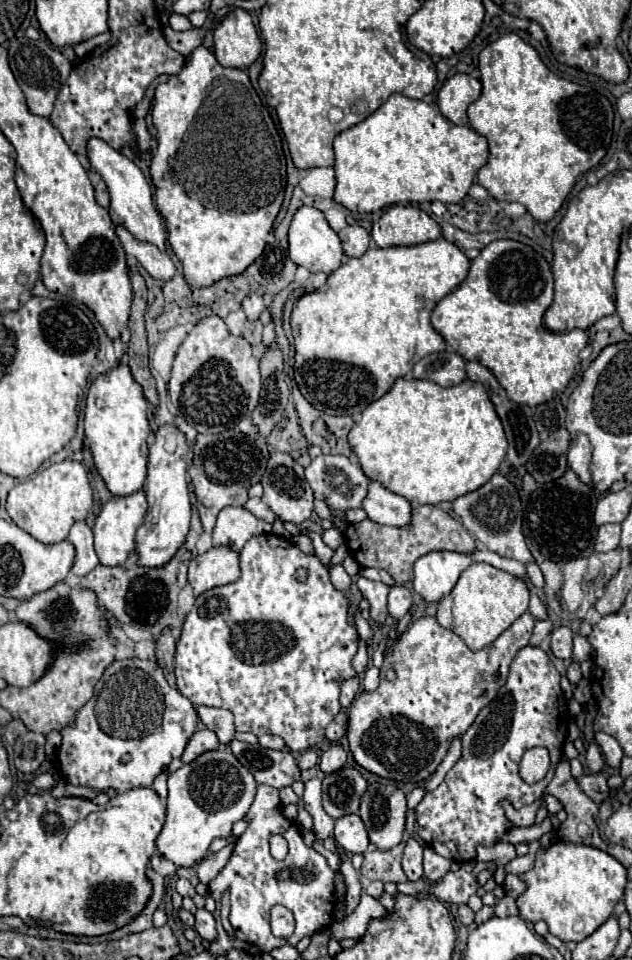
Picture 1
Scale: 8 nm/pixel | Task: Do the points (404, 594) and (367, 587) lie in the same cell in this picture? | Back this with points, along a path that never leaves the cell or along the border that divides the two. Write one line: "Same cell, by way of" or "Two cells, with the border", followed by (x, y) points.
Two cells, with the border (389, 619), (387, 611), (387, 599), (390, 588)

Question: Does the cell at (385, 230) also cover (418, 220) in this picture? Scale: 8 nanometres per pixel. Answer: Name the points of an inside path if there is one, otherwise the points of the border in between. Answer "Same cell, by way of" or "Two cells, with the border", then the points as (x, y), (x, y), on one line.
Same cell, by way of (386, 219), (403, 225)

